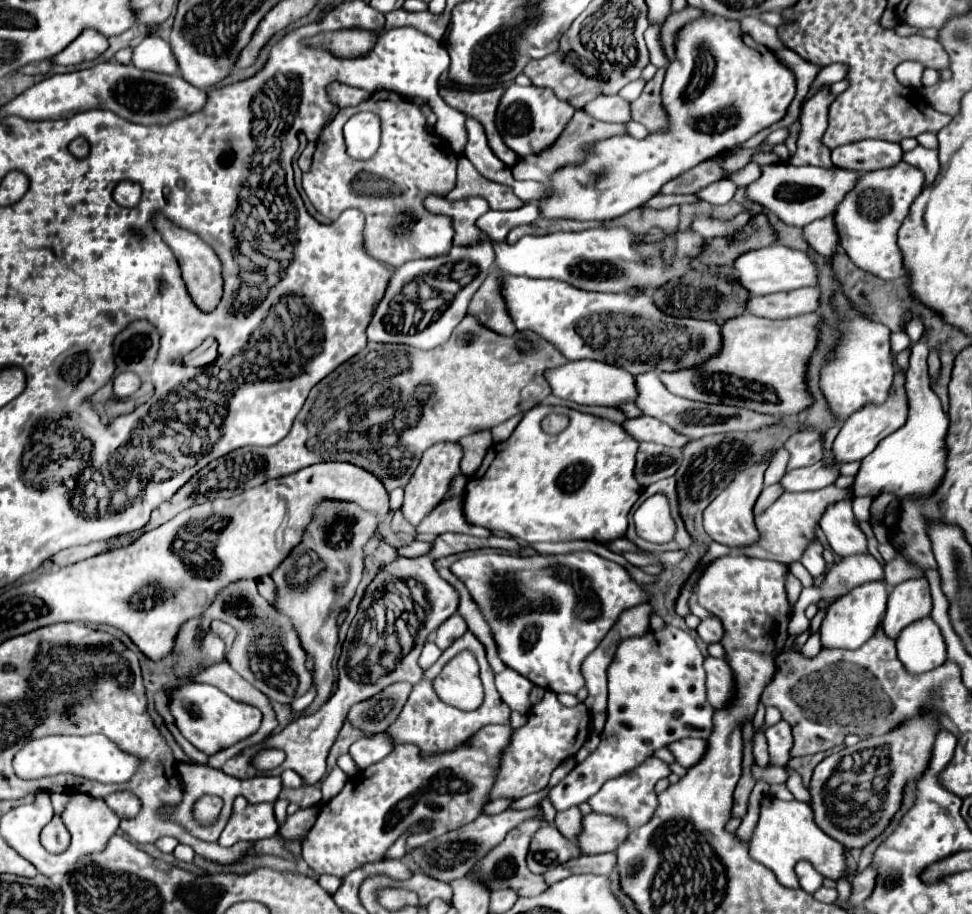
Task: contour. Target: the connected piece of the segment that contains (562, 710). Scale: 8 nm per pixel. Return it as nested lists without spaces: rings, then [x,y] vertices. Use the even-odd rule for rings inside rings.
[[[546,691],[544,699],[534,705],[528,713],[528,723],[514,731],[510,745],[502,753],[502,765],[496,779],[496,785],[492,789],[492,801],[500,797],[524,797],[528,793],[540,791],[548,785],[552,771],[566,761],[568,757],[574,757],[578,749],[586,743],[590,731],[590,713],[584,703],[576,707],[564,707],[558,697],[552,691]]]

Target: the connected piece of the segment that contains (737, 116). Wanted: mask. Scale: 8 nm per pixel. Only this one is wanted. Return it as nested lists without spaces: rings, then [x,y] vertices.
[[[702,13],[698,19],[688,21],[686,27],[682,27],[678,33],[680,35],[676,37],[676,59],[668,65],[662,87],[662,99],[670,119],[670,129],[664,135],[648,135],[642,141],[630,135],[598,141],[584,165],[564,167],[554,173],[550,183],[554,195],[542,201],[542,217],[568,217],[580,221],[604,221],[608,217],[620,217],[654,197],[666,181],[696,167],[708,157],[746,143],[752,135],[770,127],[772,123],[778,123],[784,117],[788,105],[796,95],[796,77],[786,65],[778,61],[774,51],[746,35],[740,29],[738,21]]]

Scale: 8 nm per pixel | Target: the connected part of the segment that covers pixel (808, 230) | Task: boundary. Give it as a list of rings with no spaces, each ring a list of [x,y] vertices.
[[[832,215],[806,225],[804,235],[806,235],[806,241],[810,243],[810,247],[814,251],[818,251],[820,255],[826,255],[826,257],[834,255],[834,247],[838,243],[838,233],[836,233]]]

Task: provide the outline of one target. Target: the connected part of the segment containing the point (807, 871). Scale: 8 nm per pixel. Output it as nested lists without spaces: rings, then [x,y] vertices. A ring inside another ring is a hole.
[[[798,861],[798,865],[795,866],[795,872],[798,875],[800,887],[806,893],[814,893],[816,889],[822,887],[824,877],[810,865],[810,861]]]

